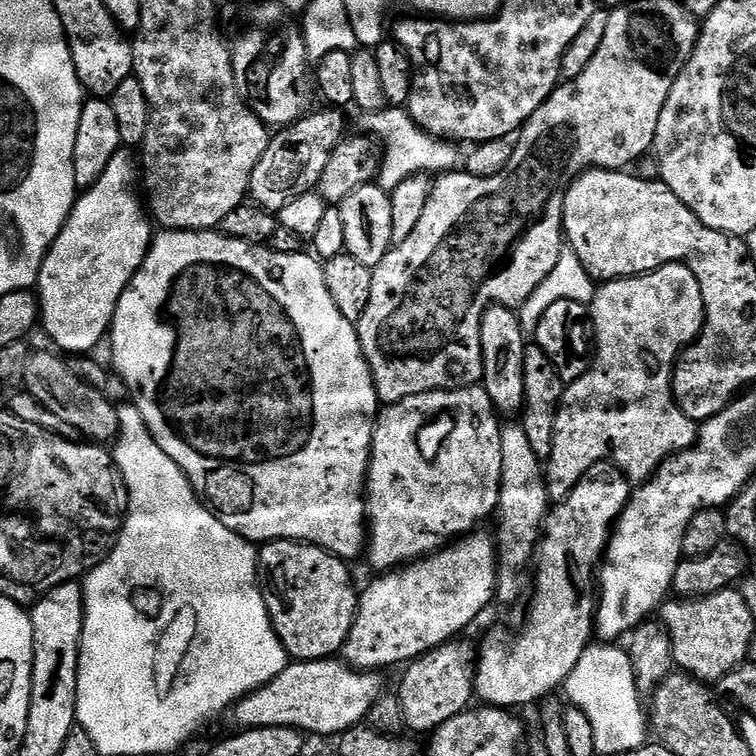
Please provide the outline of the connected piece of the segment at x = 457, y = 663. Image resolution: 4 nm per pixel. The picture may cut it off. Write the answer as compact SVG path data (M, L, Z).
M465 638L449 640L447 644L430 650L424 656L411 661L403 669L398 695L402 702L402 718L405 729L431 734L441 728L450 718L469 711L476 690L477 645Z

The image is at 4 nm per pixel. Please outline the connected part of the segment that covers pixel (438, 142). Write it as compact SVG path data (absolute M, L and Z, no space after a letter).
M391 106L381 109L376 114L366 115L362 120L363 128L361 128L365 133L373 134L384 143L384 155L378 177L380 188L391 193L398 188L399 183L418 172L443 174L455 171L459 167L460 156L458 160L455 143L431 136L424 129L417 127L407 109Z

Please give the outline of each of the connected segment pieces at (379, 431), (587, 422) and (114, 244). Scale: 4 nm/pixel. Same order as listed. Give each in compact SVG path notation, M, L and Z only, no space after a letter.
M483 386L470 388L447 388L437 392L427 392L406 398L397 404L390 404L379 409L376 417L376 428L372 432L372 453L368 463L368 479L366 481L366 557L377 573L391 572L392 569L411 564L413 560L423 560L424 557L440 551L449 542L463 538L480 524L488 515L495 513L500 506L500 479L502 478L502 424L498 413L490 402L490 394L486 394Z
M663 264L661 268L648 272L645 276L626 276L623 280L609 280L601 283L595 289L595 296L590 303L590 328L594 333L596 361L593 364L591 361L587 371L575 377L564 389L564 398L560 401L560 410L557 412L554 422L554 446L550 450L550 458L546 462L548 495L556 502L564 500L570 494L570 490L574 490L574 486L578 486L582 474L586 474L586 470L590 470L590 466L605 462L615 464L617 468L624 471L624 475L633 485L639 486L644 481L649 480L660 469L665 460L692 447L698 435L697 421L692 420L686 414L682 414L682 410L676 405L676 399L672 397L672 371L676 369L676 361L680 359L680 353L685 348L696 343L700 333L704 330L702 286L698 286L698 278L694 278L694 274L685 264Z
M121 147L120 151L114 154L114 158L110 158L110 166L106 166L102 178L98 178L98 182L94 182L92 187L77 199L64 229L58 234L40 267L39 323L42 328L44 324L45 334L61 348L61 353L92 354L103 340L105 343L118 302L126 286L142 266L153 242L152 228L154 229L153 221L138 195L137 153L131 148Z

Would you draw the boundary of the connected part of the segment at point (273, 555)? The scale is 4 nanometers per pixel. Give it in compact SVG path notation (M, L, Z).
M273 540L265 543L258 552L258 583L264 593L268 617L272 619L272 628L288 651L293 661L327 660L341 651L354 626L358 588L352 585L349 565L340 557L317 548L315 544L305 544L295 540Z

